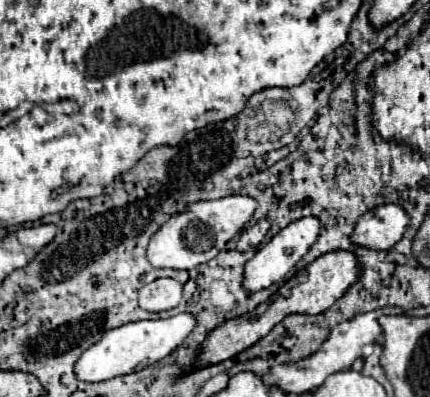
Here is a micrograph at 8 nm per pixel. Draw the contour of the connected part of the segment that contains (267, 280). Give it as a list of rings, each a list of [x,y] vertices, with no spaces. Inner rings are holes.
[[[306,216],[306,218],[290,222],[264,248],[256,250],[256,256],[252,260],[248,260],[244,268],[244,288],[254,292],[254,290],[268,288],[274,282],[280,282],[292,270],[292,266],[296,266],[296,262],[310,250],[318,234],[320,234],[320,220],[316,216]]]

